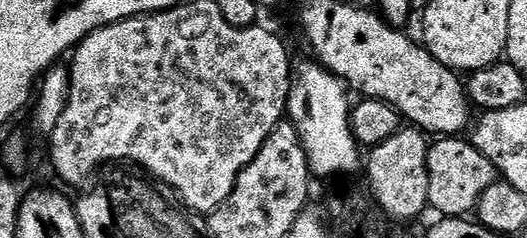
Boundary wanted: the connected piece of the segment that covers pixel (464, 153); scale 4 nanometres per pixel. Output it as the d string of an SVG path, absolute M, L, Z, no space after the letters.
M443 136L427 147L429 178L429 206L443 218L461 218L470 215L481 200L481 192L497 181L494 164L475 145L463 136Z

